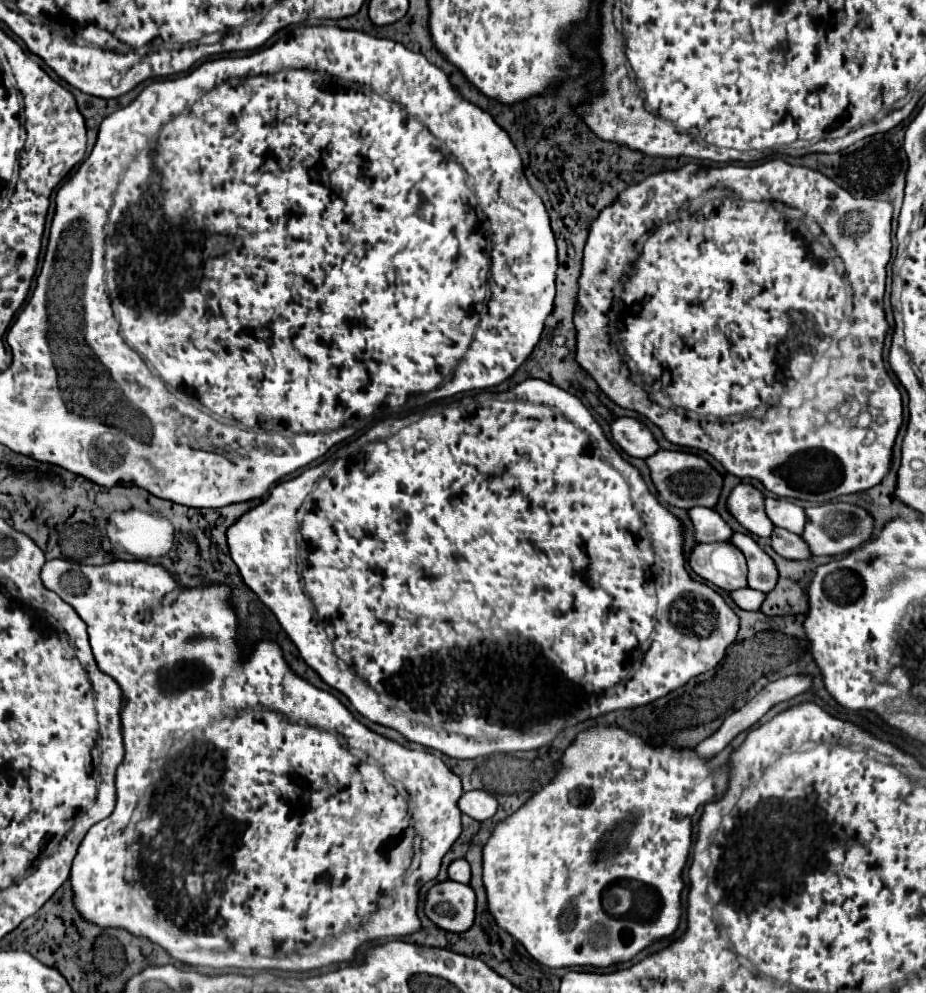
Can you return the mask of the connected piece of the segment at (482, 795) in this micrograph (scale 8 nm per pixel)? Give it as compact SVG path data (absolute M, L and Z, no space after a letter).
M474 789L460 797L458 807L462 813L470 815L472 819L486 821L486 819L494 817L494 813L498 811L498 801L492 793L484 791L484 789Z

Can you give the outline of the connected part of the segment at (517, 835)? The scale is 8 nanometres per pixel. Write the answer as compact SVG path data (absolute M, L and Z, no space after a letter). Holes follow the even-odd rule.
M592 727L582 733L578 733L576 741L564 751L562 757L562 769L556 773L556 777L538 791L524 807L520 807L512 817L498 823L492 837L484 845L484 887L488 893L488 909L494 915L496 923L506 929L516 941L520 941L526 951L542 965L558 969L558 967L578 967L578 965L592 965L592 967L608 967L622 961L630 961L636 953L640 953L644 947L648 947L654 939L670 937L680 919L680 891L684 887L682 883L682 869L686 865L686 857L690 851L690 833L692 833L692 815L702 805L714 799L714 787L712 779L706 769L706 761L698 757L692 749L672 749L672 747L652 747L646 739L618 729L618 727ZM618 881L640 881L646 885L654 885L660 895L660 911L658 917L650 923L638 923L626 917L610 917L602 909L602 891Z

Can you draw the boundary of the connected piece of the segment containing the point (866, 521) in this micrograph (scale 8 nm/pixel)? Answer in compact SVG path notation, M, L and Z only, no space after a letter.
M830 501L824 505L808 507L806 517L808 521L806 521L806 529L802 537L810 545L812 555L840 555L840 553L852 551L864 541L868 541L874 531L872 515L860 505L852 505L844 501Z

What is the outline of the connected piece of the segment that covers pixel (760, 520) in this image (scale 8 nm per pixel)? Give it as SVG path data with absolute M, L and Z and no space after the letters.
M740 483L728 497L728 509L736 517L736 521L752 535L770 537L774 523L766 515L764 501L766 497L760 489L756 489L752 483Z

